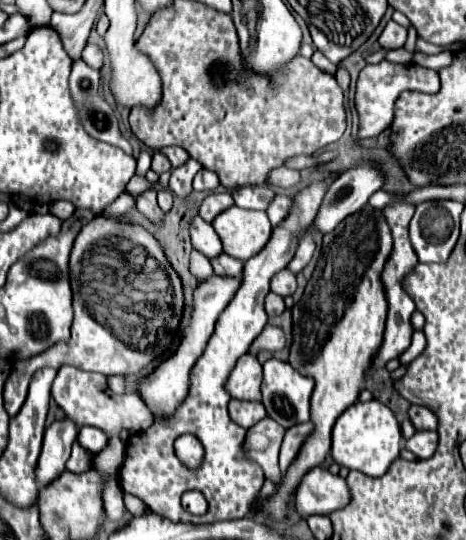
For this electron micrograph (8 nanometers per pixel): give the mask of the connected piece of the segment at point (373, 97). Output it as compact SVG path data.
M381 61L377 65L367 65L357 79L357 93L355 93L355 107L359 113L359 139L367 139L367 137L375 137L379 135L383 129L387 129L393 121L393 105L395 99L399 97L401 91L425 91L425 93L437 93L439 91L439 75L433 69L425 69L419 67L415 63L405 63L405 65L397 65L397 63L389 63L389 61Z

